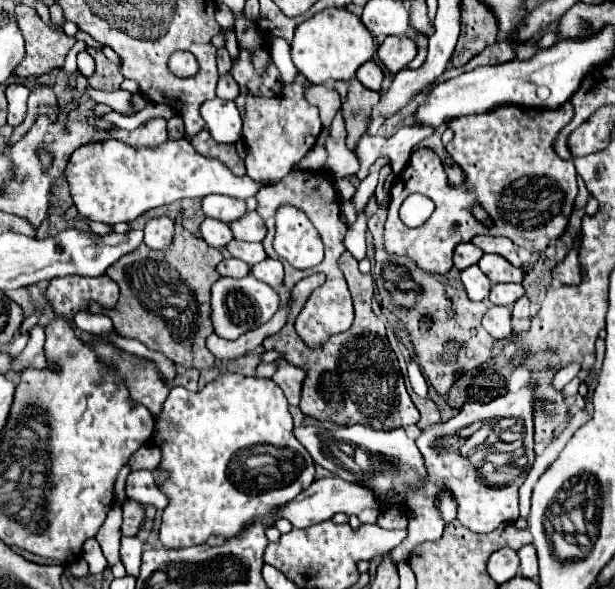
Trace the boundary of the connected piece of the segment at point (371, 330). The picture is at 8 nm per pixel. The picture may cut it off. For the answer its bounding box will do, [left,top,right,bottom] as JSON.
[263,252,419,430]

